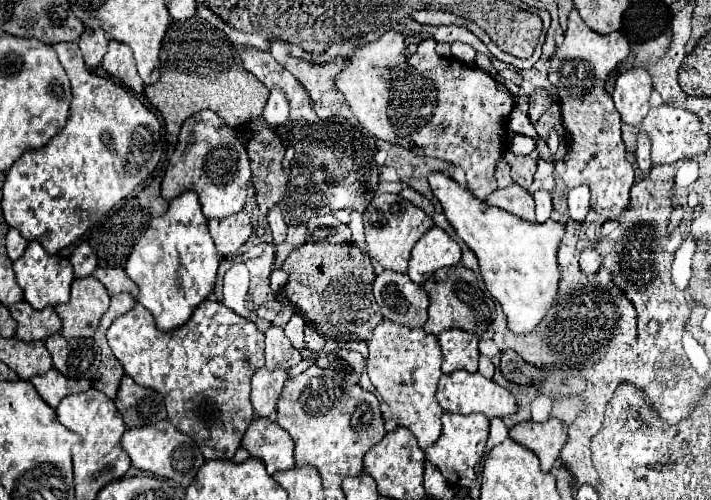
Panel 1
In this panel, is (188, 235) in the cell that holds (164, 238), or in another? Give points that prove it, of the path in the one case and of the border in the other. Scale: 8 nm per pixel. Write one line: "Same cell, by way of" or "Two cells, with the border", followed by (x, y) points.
Same cell, by way of (170, 240)

